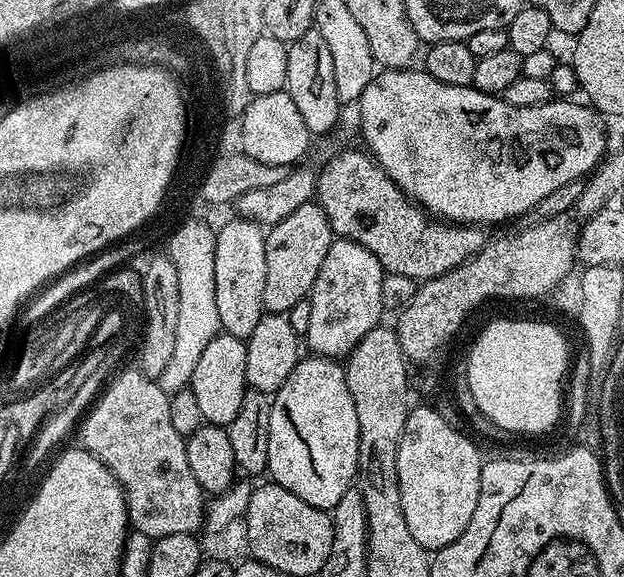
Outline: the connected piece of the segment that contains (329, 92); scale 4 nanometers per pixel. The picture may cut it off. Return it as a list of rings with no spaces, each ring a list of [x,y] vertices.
[[[310,30],[305,37],[297,37],[287,48],[289,66],[285,69],[285,88],[289,97],[293,97],[293,105],[301,112],[301,118],[311,131],[312,136],[319,137],[335,127],[339,119],[341,104],[337,97],[337,77],[333,77],[333,57],[329,54],[329,44],[317,30]]]

